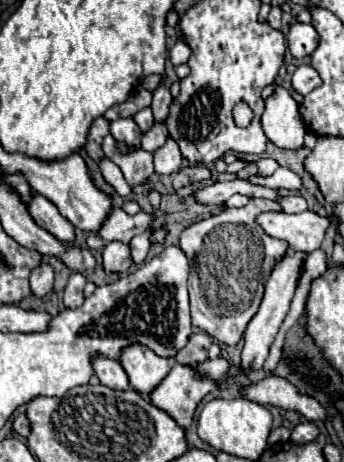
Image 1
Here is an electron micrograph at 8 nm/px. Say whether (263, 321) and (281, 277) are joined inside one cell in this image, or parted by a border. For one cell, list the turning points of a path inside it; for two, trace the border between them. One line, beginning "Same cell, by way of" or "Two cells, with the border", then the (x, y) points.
Same cell, by way of (271, 299)

